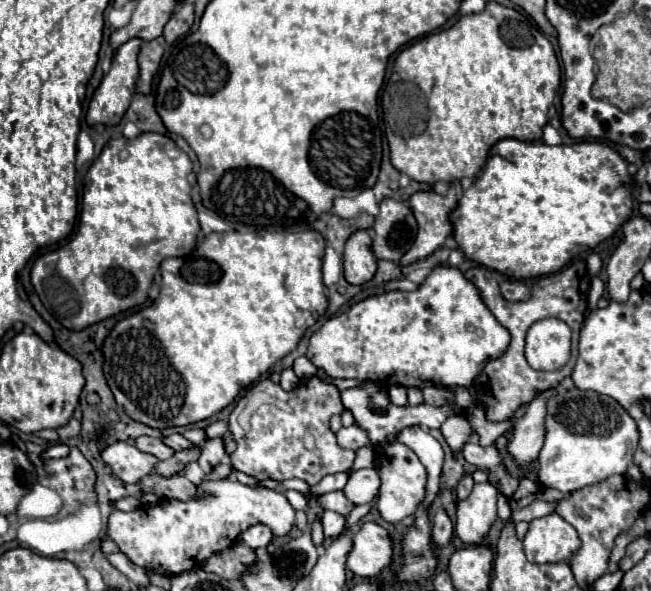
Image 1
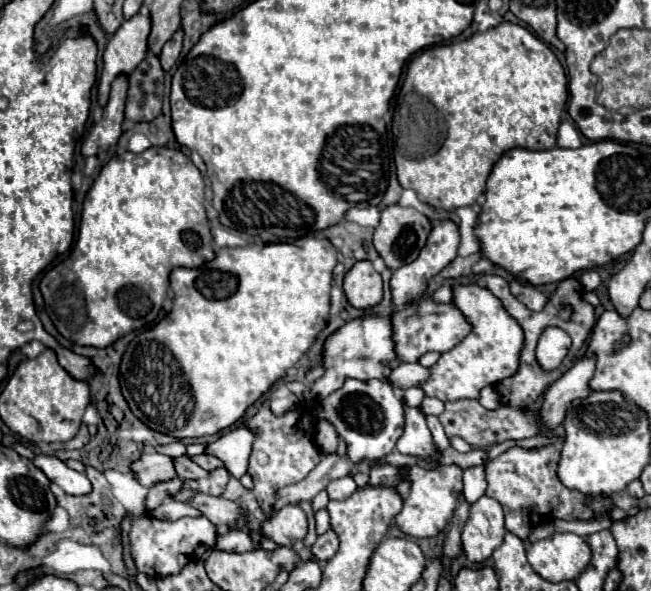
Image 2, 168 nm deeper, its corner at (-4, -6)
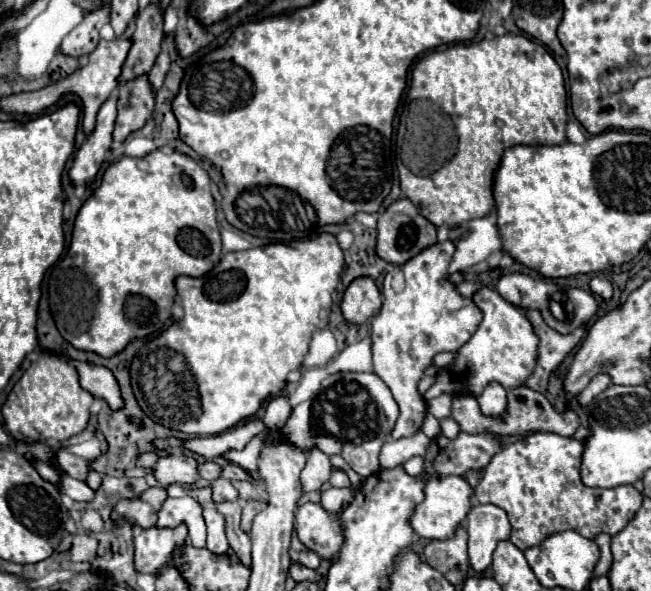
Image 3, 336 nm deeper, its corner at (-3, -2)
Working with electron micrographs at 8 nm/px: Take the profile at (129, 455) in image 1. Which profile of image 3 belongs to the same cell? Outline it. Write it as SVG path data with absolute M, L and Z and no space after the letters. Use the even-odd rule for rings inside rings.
M166 455L160 457L156 467L154 467L154 477L160 485L168 487L172 483L194 483L198 473L196 473L196 459L186 457L186 455Z

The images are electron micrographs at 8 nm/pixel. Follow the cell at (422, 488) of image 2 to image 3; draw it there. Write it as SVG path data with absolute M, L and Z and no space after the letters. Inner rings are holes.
M446 475L446 477L430 477L424 483L424 495L426 499L416 505L412 517L410 517L410 525L412 529L424 537L424 539L448 539L454 535L456 527L464 521L464 517L468 515L470 507L472 507L472 487L466 483L464 477L458 475Z

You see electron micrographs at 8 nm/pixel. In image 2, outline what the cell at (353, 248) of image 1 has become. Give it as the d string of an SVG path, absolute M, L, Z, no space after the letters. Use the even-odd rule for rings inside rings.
M361 261L353 265L353 269L345 275L343 289L345 289L347 301L355 309L375 307L383 299L381 275L373 269L369 261Z

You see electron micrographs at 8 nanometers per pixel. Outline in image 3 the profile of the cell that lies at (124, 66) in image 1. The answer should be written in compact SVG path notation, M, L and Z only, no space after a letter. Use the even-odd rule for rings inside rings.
M110 95L106 103L98 111L96 129L88 139L82 143L82 147L74 155L74 165L70 169L70 179L74 185L78 183L90 183L94 175L98 173L102 161L106 159L106 153L112 145L112 129L116 121L116 95Z

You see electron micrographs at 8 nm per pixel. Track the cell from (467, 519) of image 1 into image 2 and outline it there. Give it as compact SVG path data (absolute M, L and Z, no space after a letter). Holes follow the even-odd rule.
M481 497L477 503L471 505L471 511L469 511L469 519L463 527L463 551L467 555L467 559L471 563L483 563L485 559L491 557L491 553L503 543L503 537L505 537L505 519L503 519L503 509L501 505L491 499L491 497Z

